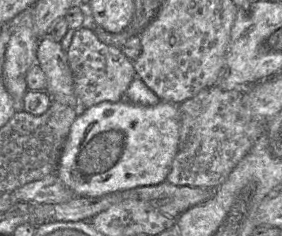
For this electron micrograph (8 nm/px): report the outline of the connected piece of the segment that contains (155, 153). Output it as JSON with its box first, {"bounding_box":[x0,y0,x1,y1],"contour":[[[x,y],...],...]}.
{"bounding_box":[56,99,180,197],"contour":[[[123,99],[101,102],[79,110],[65,142],[56,175],[78,197],[99,197],[115,191],[158,185],[166,181],[178,151],[180,113],[178,105],[160,101],[154,106],[142,106]]]}

